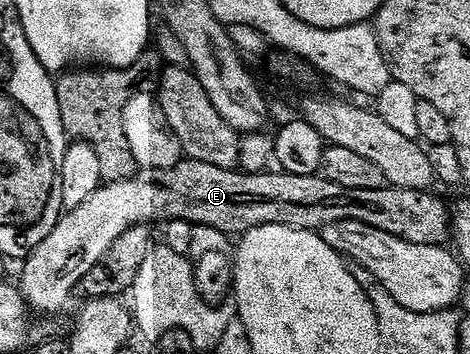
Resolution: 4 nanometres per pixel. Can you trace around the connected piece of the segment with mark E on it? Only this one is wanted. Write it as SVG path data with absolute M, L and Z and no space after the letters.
M184 160L178 162L173 168L168 170L145 170L140 169L138 174L132 178L126 178L120 182L107 182L99 187L97 192L93 192L93 196L89 196L89 200L85 200L85 204L81 204L81 208L73 208L66 211L60 217L59 222L53 228L53 232L49 232L49 236L45 236L45 240L41 240L41 244L37 244L37 248L28 254L23 266L23 282L21 281L21 289L23 291L23 300L27 303L32 311L40 310L43 314L55 314L67 301L70 300L71 294L76 293L78 284L84 276L94 267L100 265L106 259L109 248L113 248L113 244L117 244L117 240L121 236L125 236L125 232L129 232L131 226L140 224L166 224L169 222L189 222L195 226L208 226L209 228L217 228L217 232L225 232L232 236L242 236L248 234L253 228L258 226L281 226L287 225L289 228L311 230L321 232L329 224L337 224L341 220L349 220L350 222L360 222L361 224L369 224L373 228L381 228L381 232L389 232L389 236L397 236L401 240L409 240L409 244L429 244L430 246L447 246L453 238L453 214L441 199L435 195L435 192L425 190L402 190L396 186L383 185L376 190L369 188L341 188L341 184L333 184L329 179L322 176L310 174L309 176L293 176L286 172L278 172L279 174L271 174L272 172L264 172L260 174L247 174L243 170L236 168L234 170L226 170L225 168L213 168L213 164L201 164Z

